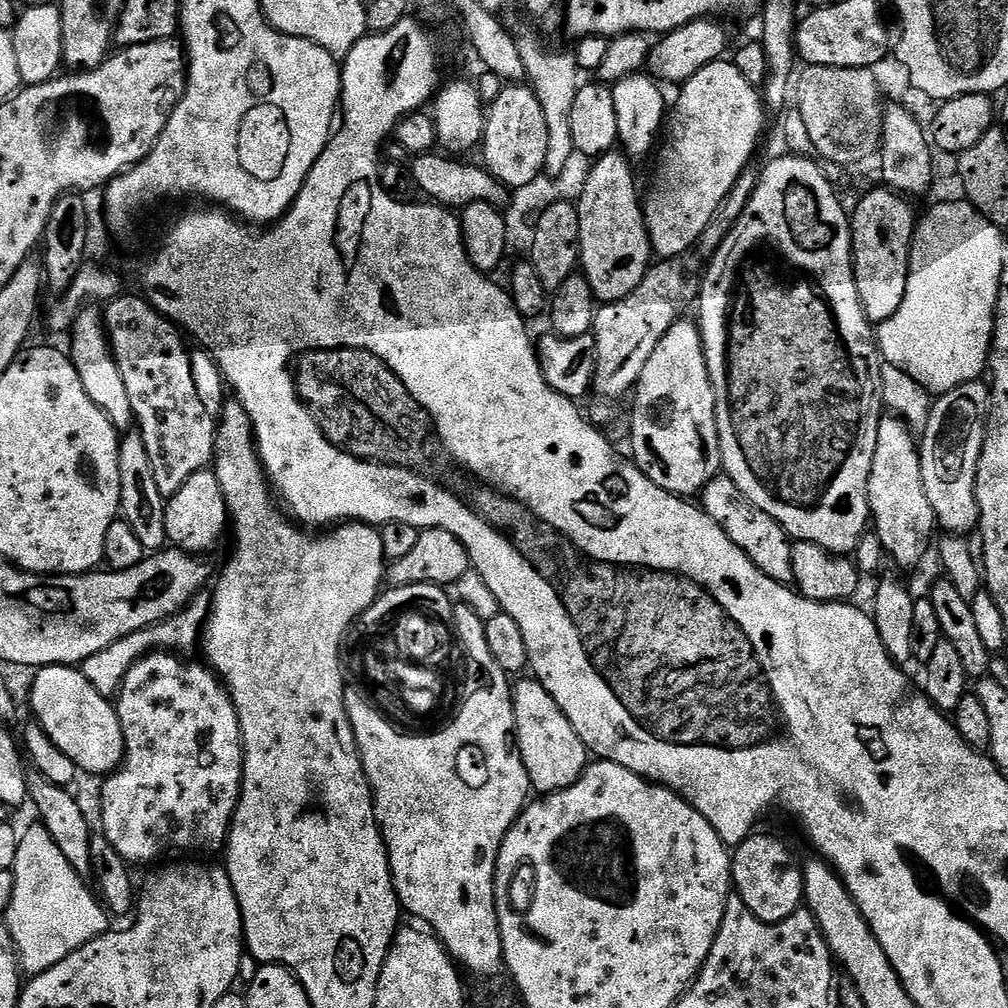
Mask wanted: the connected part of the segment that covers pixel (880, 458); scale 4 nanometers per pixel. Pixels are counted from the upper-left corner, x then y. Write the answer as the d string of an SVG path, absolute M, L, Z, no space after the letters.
M891 414L885 415L878 426L878 446L874 446L874 462L868 479L868 506L887 559L905 570L913 569L933 547L932 535L938 532L938 525L934 506L930 506L922 482L917 437L903 420Z

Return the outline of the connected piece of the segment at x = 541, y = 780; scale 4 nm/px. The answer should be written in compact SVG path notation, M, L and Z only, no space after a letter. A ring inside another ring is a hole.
M535 678L527 679L521 679L519 681L521 684L517 683L512 690L512 705L514 706L514 718L516 719L516 731L514 733L516 748L519 750L522 762L526 766L526 774L532 783L532 792L536 794L560 792L574 782L578 782L578 778L590 763L590 753L587 746L582 742L582 738L578 738L574 726L570 726L566 714L562 714L558 702L554 702L554 698L550 698L546 686L542 686L539 680Z

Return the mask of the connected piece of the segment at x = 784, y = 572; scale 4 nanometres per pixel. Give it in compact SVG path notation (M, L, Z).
M718 475L705 486L702 493L702 507L706 514L710 514L710 518L714 518L714 522L718 522L718 526L722 526L730 542L734 542L734 546L742 549L750 558L750 562L758 566L763 576L769 576L779 584L793 583L794 566L790 562L793 541L777 520L770 518L766 510L756 508L754 502L750 502L750 498L746 498L746 494L742 494L742 490L734 486L729 476Z

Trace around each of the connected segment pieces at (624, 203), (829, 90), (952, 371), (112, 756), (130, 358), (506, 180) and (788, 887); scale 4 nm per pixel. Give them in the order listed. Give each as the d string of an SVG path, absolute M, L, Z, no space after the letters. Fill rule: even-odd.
M613 150L599 157L591 165L585 188L576 204L580 223L580 262L582 274L590 282L597 301L613 304L629 296L642 282L654 260L652 244L648 240L648 227L644 224L642 196L636 193L636 176L632 173L629 157Z
M807 65L794 80L794 106L806 122L807 133L815 155L829 164L860 164L867 156L875 157L880 146L885 105L880 104L880 84L871 68L839 68L838 66Z
M967 199L948 200L945 204L936 204L919 221L918 227L912 238L912 258L908 262L908 281L906 282L906 298L902 298L902 306L886 323L878 328L878 347L883 363L898 366L898 370L906 370L918 386L922 386L934 398L945 396L950 390L954 390L963 384L970 384L981 379L985 375L990 364L990 353L992 350L992 337L996 331L996 299L1000 293L1000 279L1002 270L1006 266L1004 260L1004 236L1001 225L990 222L974 205L968 203Z
M52 664L48 668L41 668L35 673L36 681L32 684L32 712L35 723L50 734L50 742L74 762L81 773L89 772L92 776L107 777L124 763L124 739L122 726L118 722L118 714L113 701L109 697L98 694L90 682L86 682L83 671L76 666Z
M121 294L106 304L103 313L112 353L118 362L118 370L122 370L122 382L126 382L130 406L136 415L135 427L142 434L142 442L146 442L146 450L150 453L150 466L154 466L158 490L162 490L165 498L173 496L182 490L182 486L186 486L186 482L190 482L190 478L194 478L194 474L205 471L213 463L217 417L211 416L202 406L202 398L198 398L198 389L194 387L192 352L184 345L185 337L181 329L140 294Z
M504 86L484 121L483 167L505 188L515 190L541 176L546 162L548 127L538 98L528 86Z
M753 834L747 840L735 845L732 857L732 887L735 895L746 902L750 914L754 914L762 922L767 924L777 924L783 920L788 920L790 914L801 911L804 900L804 869L801 861L796 861L792 857L792 852L780 840L775 840L772 836L759 836Z

